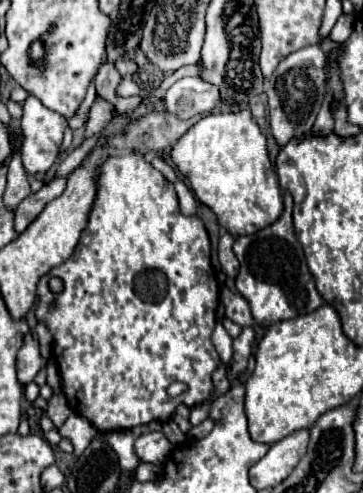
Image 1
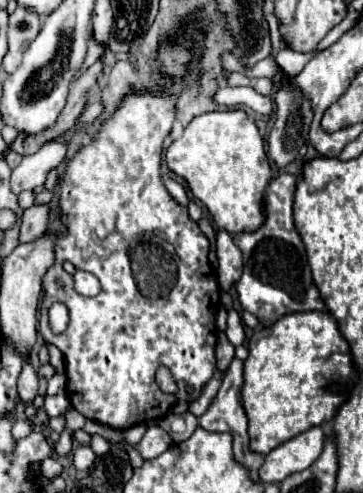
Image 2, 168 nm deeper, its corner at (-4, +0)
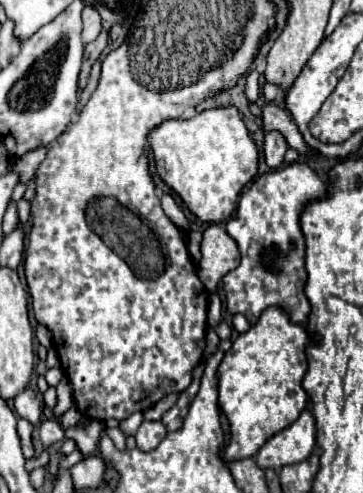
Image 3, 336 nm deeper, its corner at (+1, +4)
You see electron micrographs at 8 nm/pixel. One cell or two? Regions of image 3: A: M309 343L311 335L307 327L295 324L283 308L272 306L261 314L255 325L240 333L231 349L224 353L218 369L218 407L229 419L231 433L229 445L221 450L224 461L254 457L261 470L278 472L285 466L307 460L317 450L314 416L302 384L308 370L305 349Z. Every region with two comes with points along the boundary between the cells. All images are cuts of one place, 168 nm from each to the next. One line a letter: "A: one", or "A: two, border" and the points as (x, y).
A: two, border (308, 408), (287, 427), (275, 433), (256, 452), (255, 456)

